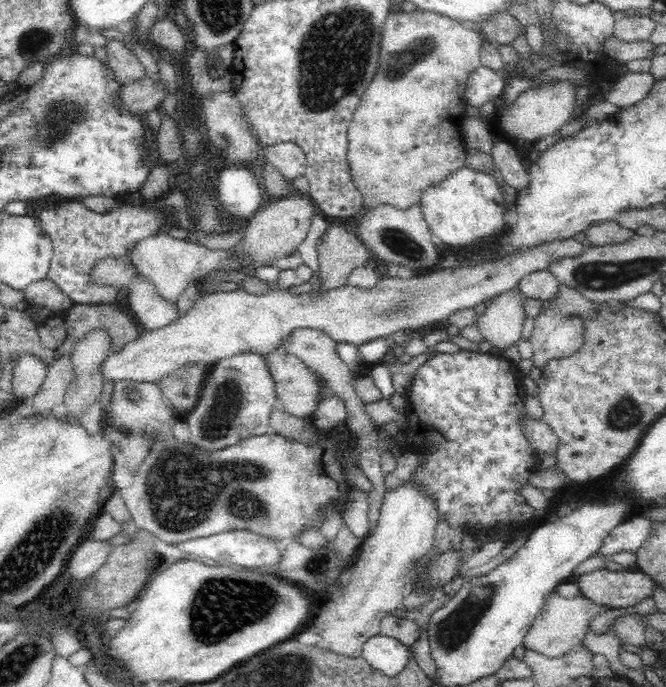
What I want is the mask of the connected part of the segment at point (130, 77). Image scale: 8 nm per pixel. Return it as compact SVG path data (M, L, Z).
M107 39L106 53L110 69L120 85L127 86L145 78L145 69L136 56L118 41Z

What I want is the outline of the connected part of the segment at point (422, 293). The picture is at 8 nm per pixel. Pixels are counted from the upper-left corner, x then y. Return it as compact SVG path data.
M574 238L552 240L535 247L524 248L519 253L510 253L500 260L476 264L475 267L456 267L454 271L436 272L435 275L425 276L423 279L382 277L374 288L356 288L346 284L342 288L334 288L328 292L318 290L315 293L292 295L288 289L279 289L258 296L242 289L229 292L214 291L214 294L198 296L189 311L181 317L178 315L168 326L158 330L144 330L136 341L131 341L121 351L108 355L102 363L100 374L103 380L112 380L112 382L126 379L134 382L157 382L182 365L202 363L212 366L219 360L236 356L241 352L252 352L264 357L282 346L284 338L288 338L296 328L320 330L334 342L360 346L378 338L391 336L390 334L398 330L416 331L432 322L446 320L464 308L481 308L483 301L516 287L518 280L526 274L546 269L553 260L578 256L586 248L588 246L582 245Z

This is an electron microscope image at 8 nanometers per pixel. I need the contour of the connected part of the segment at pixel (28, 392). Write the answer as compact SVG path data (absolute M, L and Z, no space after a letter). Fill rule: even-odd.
M22 354L12 368L12 391L20 400L34 398L41 391L43 382L47 377L47 367L31 354Z

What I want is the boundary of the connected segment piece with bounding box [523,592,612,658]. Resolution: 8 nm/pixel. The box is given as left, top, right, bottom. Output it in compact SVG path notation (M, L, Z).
M554 592L546 596L544 607L539 611L533 624L526 632L523 645L550 658L559 658L574 648L578 648L585 639L589 623L593 620L587 609L594 610L595 617L607 612L608 607L596 606L582 594L565 598Z

